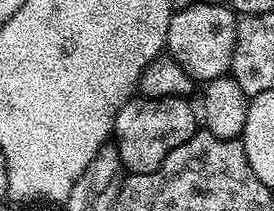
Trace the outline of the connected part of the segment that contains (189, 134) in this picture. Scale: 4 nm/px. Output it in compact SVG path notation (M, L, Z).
M169 96L168 98L156 98L155 100L147 100L145 98L131 98L128 103L116 114L114 119L114 131L112 133L112 143L119 150L119 156L122 159L123 169L127 173L151 172L160 166L160 162L164 162L164 158L168 158L168 154L172 150L176 150L176 146L180 146L184 142L188 142L188 138L192 138L196 131L194 125L194 116L196 120L196 112L190 109L189 99L180 96Z

